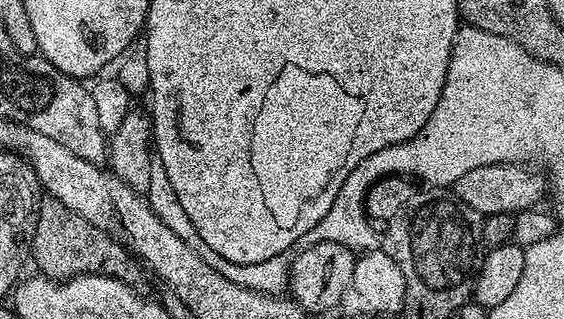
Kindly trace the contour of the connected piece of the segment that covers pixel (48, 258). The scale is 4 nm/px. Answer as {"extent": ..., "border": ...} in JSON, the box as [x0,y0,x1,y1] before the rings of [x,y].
{"extent":[31,196,145,284],"border":[[[47,196],[39,204],[37,232],[33,232],[31,258],[40,275],[45,278],[66,280],[79,274],[104,274],[128,284],[139,284],[145,274],[140,259],[118,237],[110,238],[108,231],[97,228],[85,220],[85,216],[77,216],[77,212],[69,212],[61,200]]]}

